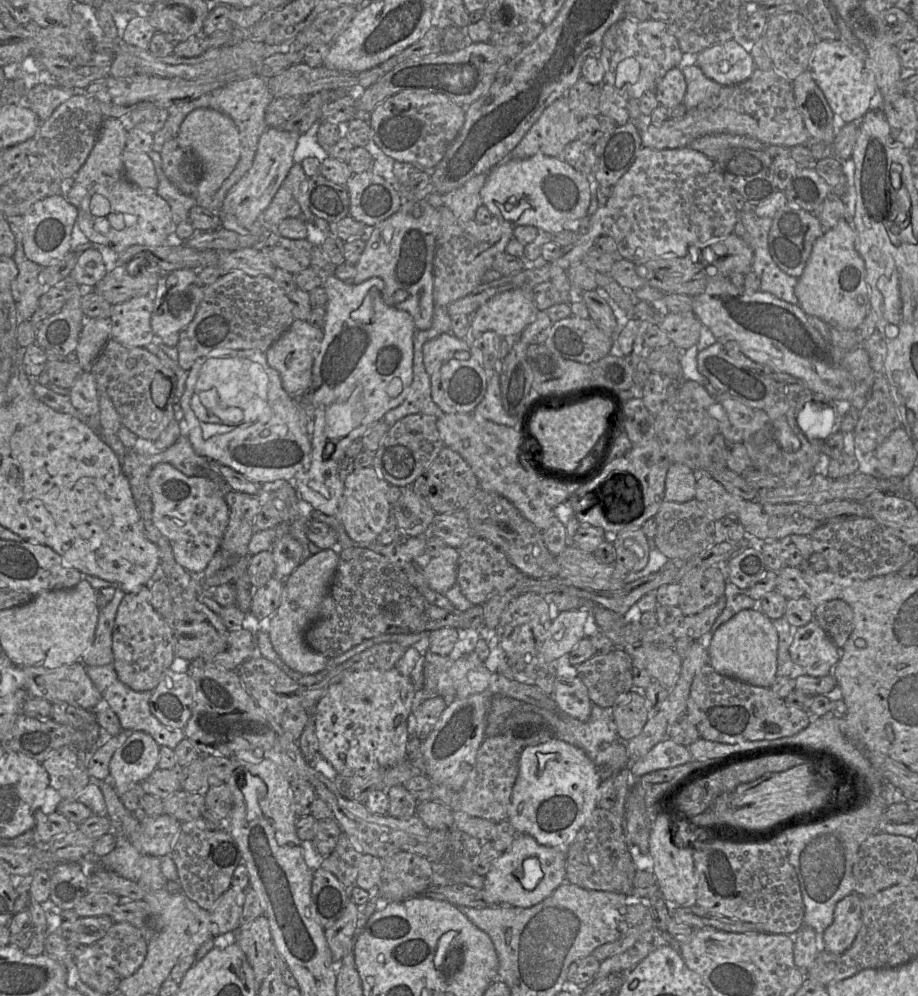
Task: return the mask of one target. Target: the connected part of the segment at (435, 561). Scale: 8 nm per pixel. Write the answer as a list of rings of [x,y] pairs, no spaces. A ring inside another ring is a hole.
[[[446,545],[429,559],[424,573],[432,590],[444,594],[456,583],[458,557],[457,548]]]

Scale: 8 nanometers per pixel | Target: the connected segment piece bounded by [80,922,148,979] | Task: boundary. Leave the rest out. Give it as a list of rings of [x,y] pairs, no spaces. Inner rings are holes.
[[[127,922],[114,923],[97,942],[80,948],[82,957],[92,956],[120,979],[134,974],[142,965],[148,943],[140,931]]]

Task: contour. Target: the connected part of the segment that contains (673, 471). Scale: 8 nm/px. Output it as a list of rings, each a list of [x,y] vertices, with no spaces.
[[[671,463],[665,479],[665,501],[684,503],[695,498],[698,473],[682,463]]]

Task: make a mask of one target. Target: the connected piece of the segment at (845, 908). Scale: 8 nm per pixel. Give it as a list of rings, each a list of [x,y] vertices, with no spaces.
[[[853,892],[835,906],[834,920],[821,935],[825,951],[842,954],[853,944],[862,926],[862,897]]]

